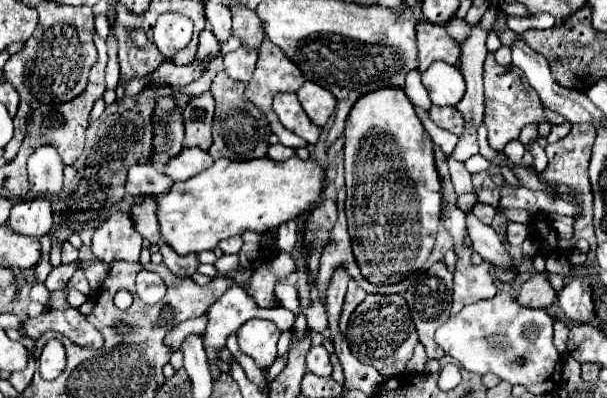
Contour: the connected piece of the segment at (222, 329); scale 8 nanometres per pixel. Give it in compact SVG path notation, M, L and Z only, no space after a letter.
M233 284L209 310L207 310L207 330L205 330L205 334L203 334L203 342L205 342L205 350L207 350L207 356L209 356L209 360L215 360L217 358L217 352L225 346L225 340L227 340L227 336L231 334L231 332L235 332L235 330L239 330L247 320L251 320L251 318L269 318L269 320L273 320L279 328L283 328L283 330L291 330L291 326L293 326L293 322L295 322L295 314L291 312L291 310L287 310L287 308L271 308L271 310L267 310L267 308L259 308L255 302L253 302L253 298L249 298L247 296L247 292L241 288L241 286L237 286L237 284Z

